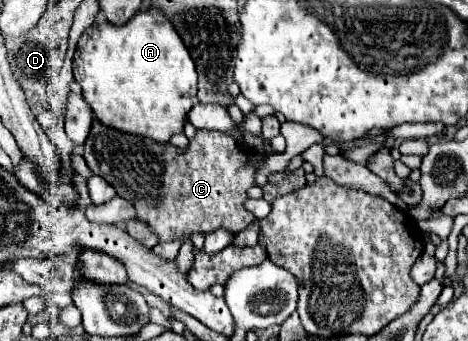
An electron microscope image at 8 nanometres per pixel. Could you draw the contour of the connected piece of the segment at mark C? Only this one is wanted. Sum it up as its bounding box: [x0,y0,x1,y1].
[84,119,266,243]

